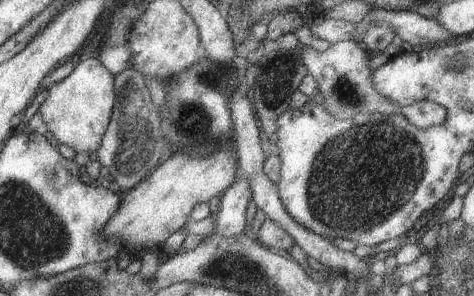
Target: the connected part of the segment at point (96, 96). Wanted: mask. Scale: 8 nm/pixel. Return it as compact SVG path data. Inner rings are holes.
M97 58L74 60L73 70L57 83L52 83L46 90L46 98L37 109L48 132L59 144L64 144L75 153L90 154L96 152L110 120L114 102L113 75Z

